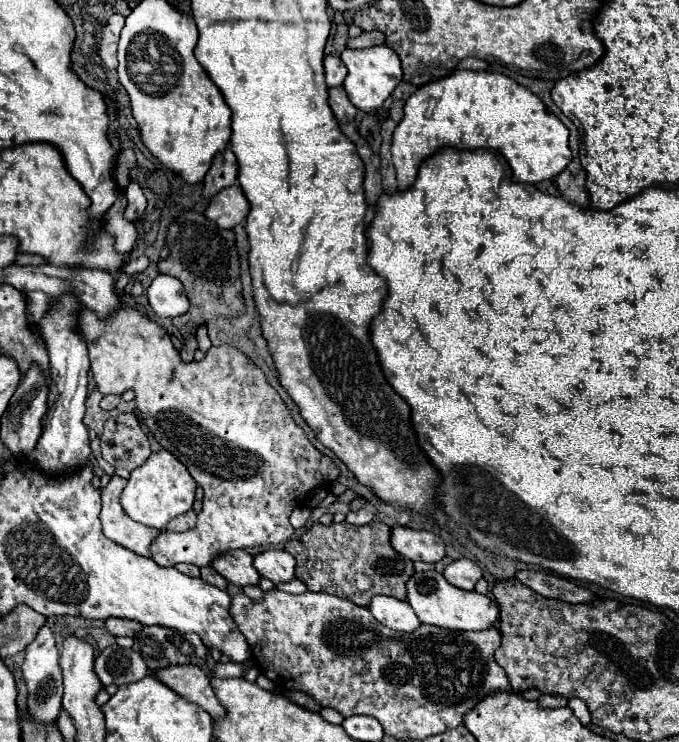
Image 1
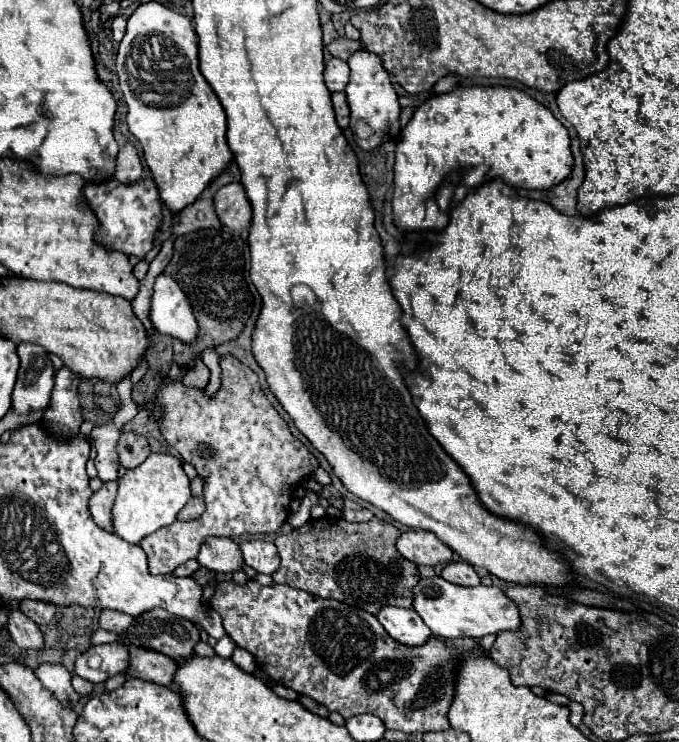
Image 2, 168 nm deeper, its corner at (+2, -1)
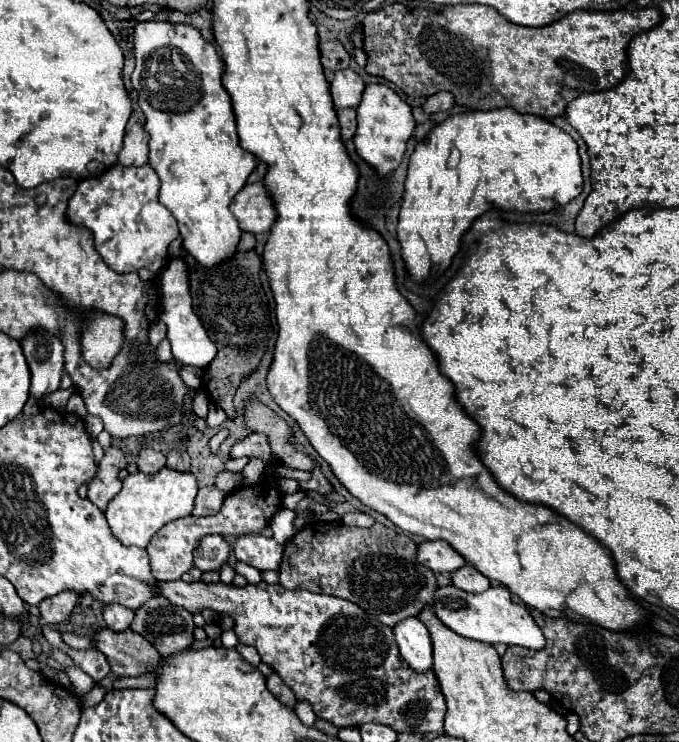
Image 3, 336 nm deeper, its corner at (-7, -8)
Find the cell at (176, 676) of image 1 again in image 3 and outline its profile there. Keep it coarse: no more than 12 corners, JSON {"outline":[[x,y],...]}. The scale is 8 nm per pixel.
{"outline":[[134,630],[94,632],[116,676],[150,672],[160,654]]}

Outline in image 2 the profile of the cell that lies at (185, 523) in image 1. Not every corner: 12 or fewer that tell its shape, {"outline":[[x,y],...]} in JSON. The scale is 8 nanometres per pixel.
{"outline":[[191,499],[181,513],[179,521],[193,521],[205,511],[203,499]]}

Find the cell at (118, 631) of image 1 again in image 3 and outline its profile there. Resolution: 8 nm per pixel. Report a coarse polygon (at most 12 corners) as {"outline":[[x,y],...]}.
{"outline":[[106,604],[104,622],[122,632],[134,620],[134,610]]}

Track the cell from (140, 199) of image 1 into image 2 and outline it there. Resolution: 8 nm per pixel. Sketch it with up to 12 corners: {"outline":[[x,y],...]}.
{"outline":[[119,149],[115,177],[123,185],[141,179],[137,149]]}

